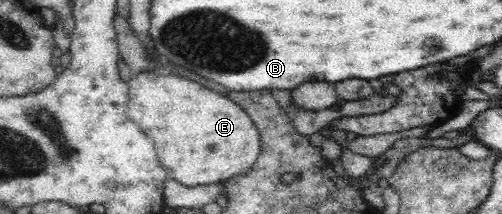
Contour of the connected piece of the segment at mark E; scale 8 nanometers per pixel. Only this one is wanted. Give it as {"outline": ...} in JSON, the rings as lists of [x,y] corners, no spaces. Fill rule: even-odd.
{"outline":[[[140,72],[127,86],[127,116],[144,135],[152,137],[168,178],[186,187],[210,185],[240,175],[256,163],[261,151],[258,130],[251,117],[226,97],[176,73],[158,76]]]}

